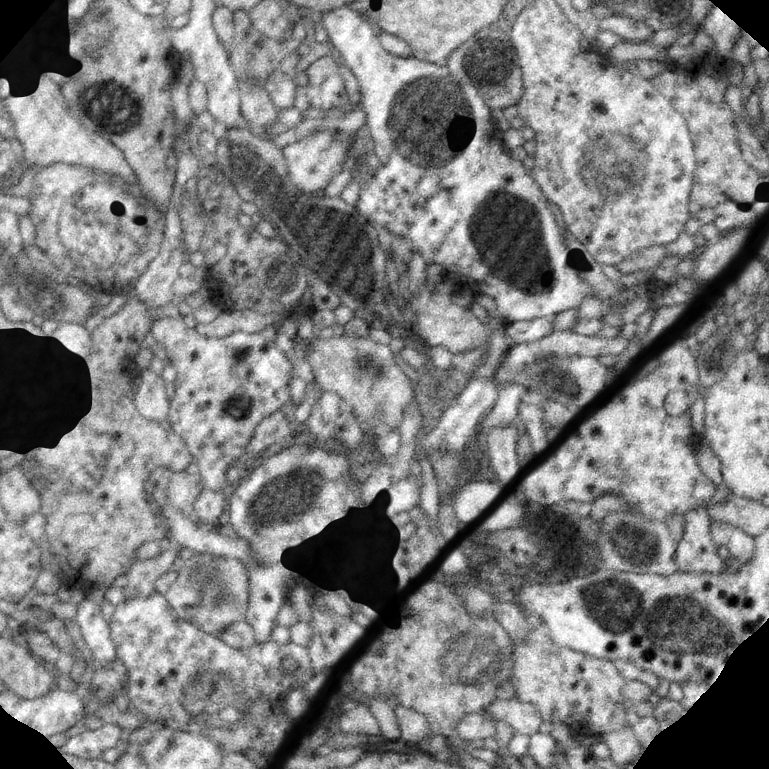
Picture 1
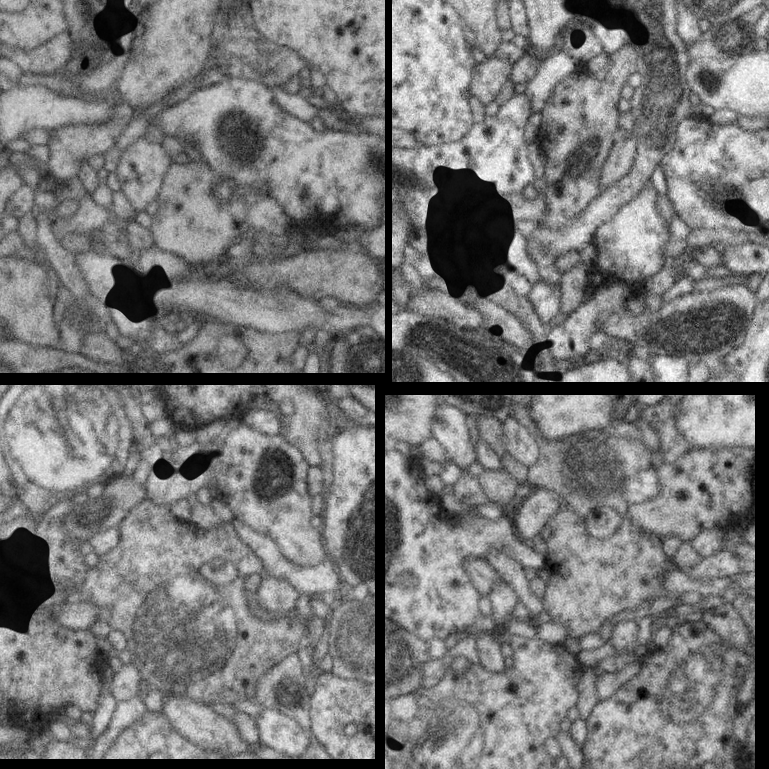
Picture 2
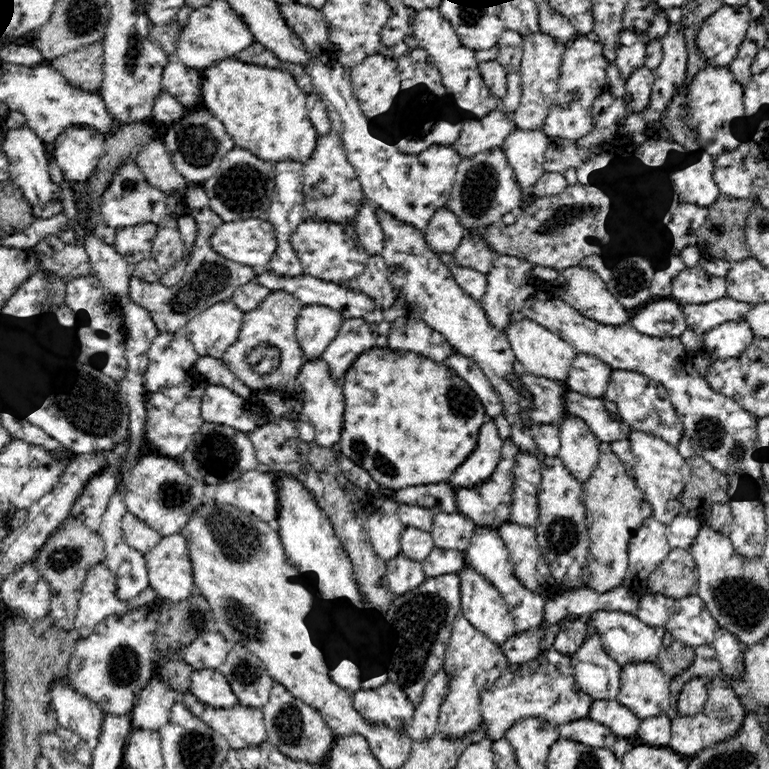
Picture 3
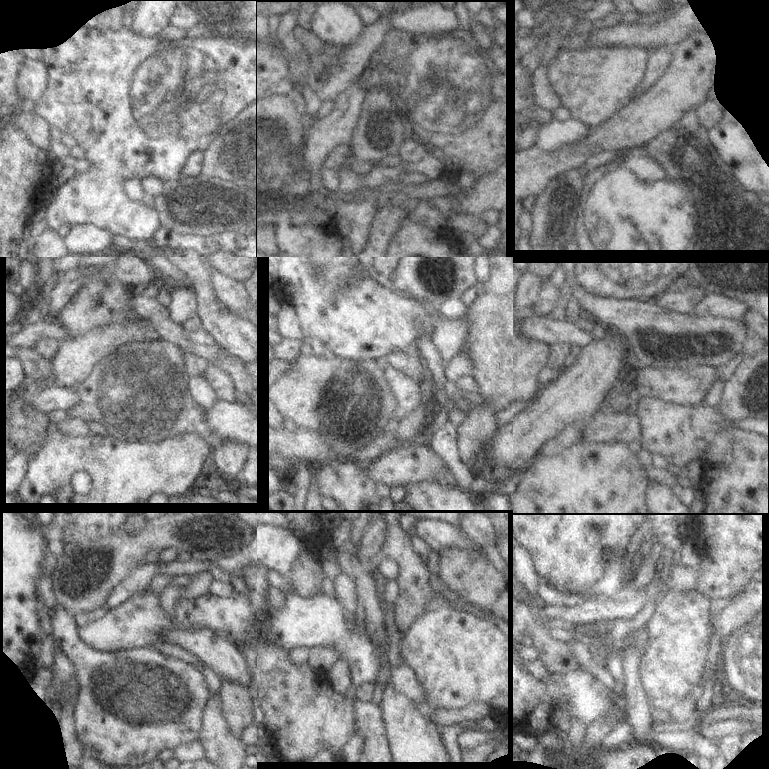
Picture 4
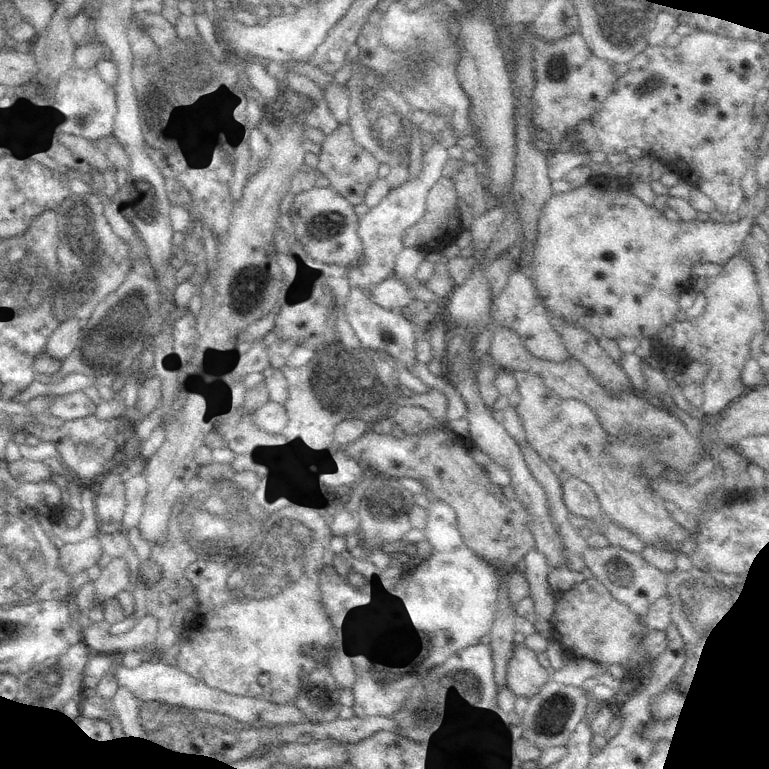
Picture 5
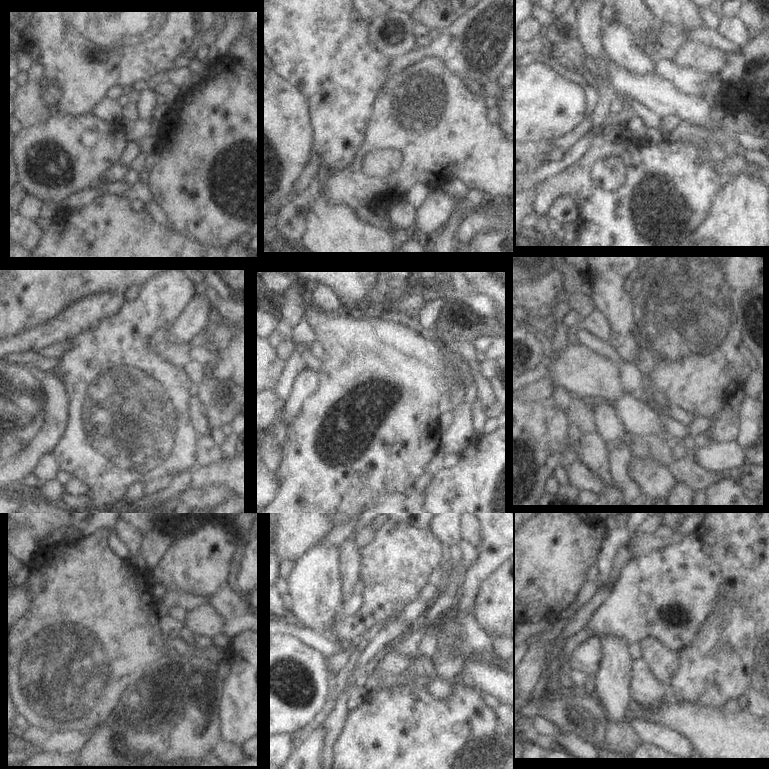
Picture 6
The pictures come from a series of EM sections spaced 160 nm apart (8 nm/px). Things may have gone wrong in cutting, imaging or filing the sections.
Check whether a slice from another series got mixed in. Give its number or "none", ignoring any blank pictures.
3

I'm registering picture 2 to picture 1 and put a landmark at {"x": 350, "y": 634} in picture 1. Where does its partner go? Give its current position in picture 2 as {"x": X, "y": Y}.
{"x": 484, "y": 605}

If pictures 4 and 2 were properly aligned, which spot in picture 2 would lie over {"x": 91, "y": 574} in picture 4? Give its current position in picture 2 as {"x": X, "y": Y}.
{"x": 721, "y": 307}

